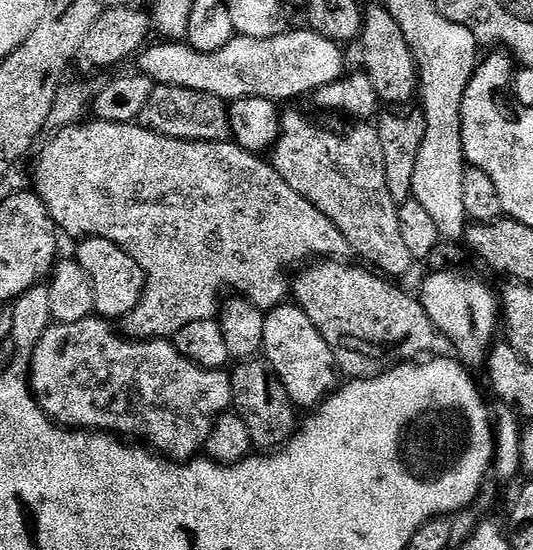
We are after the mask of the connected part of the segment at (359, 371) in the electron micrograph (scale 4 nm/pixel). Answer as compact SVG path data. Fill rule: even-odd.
M319 260L307 264L294 275L293 302L300 306L313 320L317 332L329 344L335 357L336 367L347 373L348 379L375 378L391 369L393 364L402 364L408 360L418 359L437 339L435 326L423 311L423 303L418 297L398 290L392 281L386 280L378 273L359 266L346 266L343 260Z

